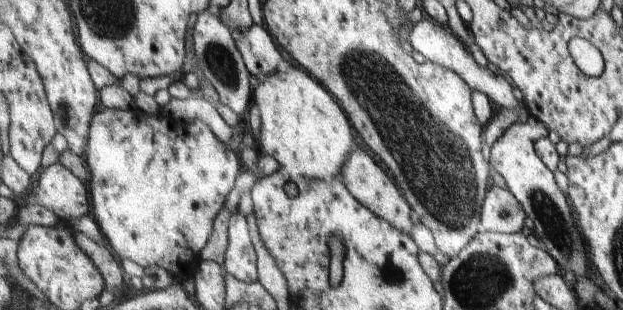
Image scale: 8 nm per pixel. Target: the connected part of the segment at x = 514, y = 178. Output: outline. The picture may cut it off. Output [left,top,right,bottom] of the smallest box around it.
[490,115,590,277]

